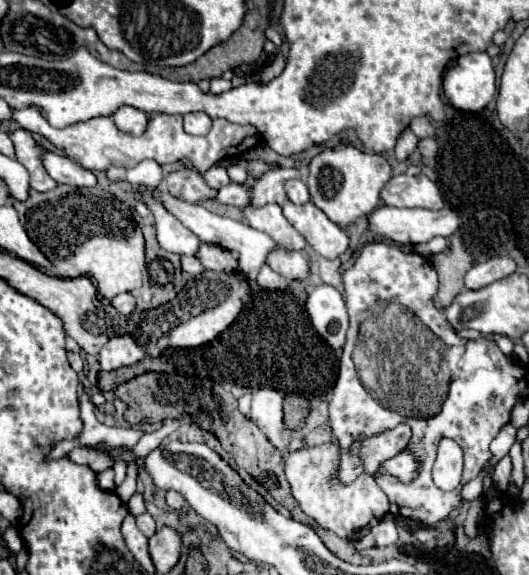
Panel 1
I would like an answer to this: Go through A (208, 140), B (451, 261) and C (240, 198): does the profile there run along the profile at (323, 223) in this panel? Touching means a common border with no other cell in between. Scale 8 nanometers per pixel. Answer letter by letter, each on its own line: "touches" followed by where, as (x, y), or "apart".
A: apart
B: apart
C: apart

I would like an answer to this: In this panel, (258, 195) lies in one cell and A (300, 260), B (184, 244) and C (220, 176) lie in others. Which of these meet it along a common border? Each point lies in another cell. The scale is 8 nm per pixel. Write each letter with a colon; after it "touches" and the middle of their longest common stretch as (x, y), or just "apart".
A: apart
B: apart
C: apart

